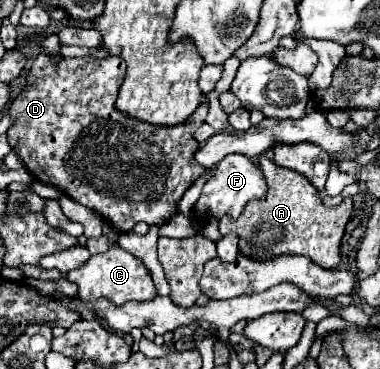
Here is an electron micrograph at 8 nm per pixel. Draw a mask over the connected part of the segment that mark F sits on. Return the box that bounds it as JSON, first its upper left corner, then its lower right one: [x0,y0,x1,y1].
[194,153,266,221]

